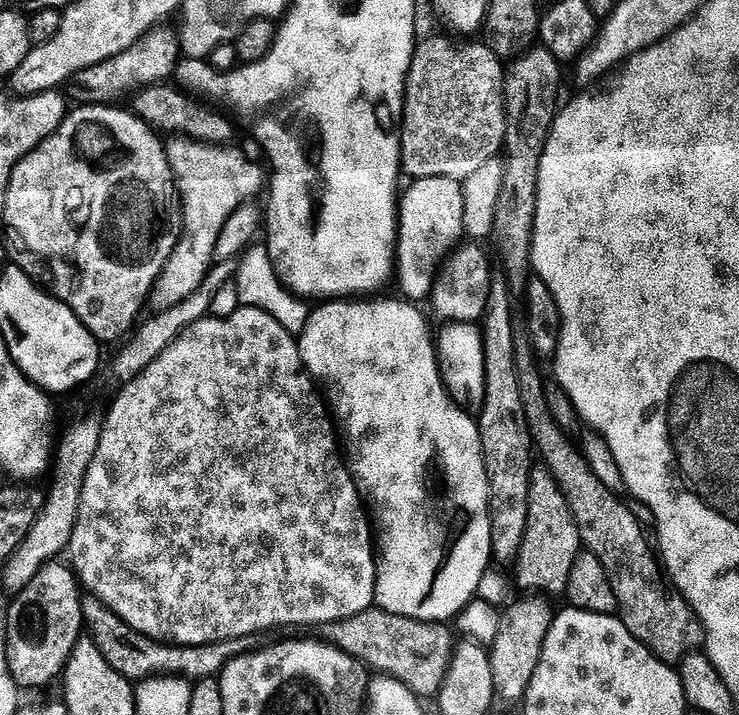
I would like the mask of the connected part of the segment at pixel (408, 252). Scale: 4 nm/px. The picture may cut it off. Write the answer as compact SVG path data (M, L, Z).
M428 178L415 181L408 193L403 193L398 204L398 235L396 238L396 262L394 276L400 279L399 295L409 302L427 301L436 284L438 269L461 243L464 231L464 189L461 181L446 178Z

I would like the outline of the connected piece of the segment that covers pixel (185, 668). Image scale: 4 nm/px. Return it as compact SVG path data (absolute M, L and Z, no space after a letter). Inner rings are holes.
M85 595L83 602L84 622L91 639L96 641L98 650L102 650L106 662L110 662L110 666L114 666L118 674L133 682L152 680L156 677L179 677L187 682L208 682L219 677L226 665L249 651L250 640L246 636L237 640L221 640L218 644L185 648L180 644L165 644L134 630L122 618L118 618L118 614L111 612L98 597Z

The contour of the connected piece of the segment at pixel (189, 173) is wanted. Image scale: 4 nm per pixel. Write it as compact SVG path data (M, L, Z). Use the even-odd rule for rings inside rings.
M184 138L173 139L173 144L168 148L168 160L172 163L171 175L178 185L179 195L182 197L182 208L184 204L184 228L188 231L188 252L181 256L176 256L166 264L166 276L168 280L168 296L173 302L185 300L191 292L196 291L205 283L204 275L208 272L208 264L213 263L212 255L218 242L218 234L226 226L226 222L235 212L239 212L245 207L260 191L265 191L264 168L255 164L253 160L247 160L243 151L237 150L232 146L211 146L209 144L198 144Z

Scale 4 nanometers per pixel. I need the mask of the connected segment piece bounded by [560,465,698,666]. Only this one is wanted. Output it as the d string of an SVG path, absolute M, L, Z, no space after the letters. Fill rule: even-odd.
M578 466L582 470L566 470L566 478L562 480L562 494L570 506L570 510L576 519L576 525L580 531L580 543L587 551L592 552L606 566L612 578L612 584L620 598L619 615L624 624L649 648L653 654L673 666L679 665L680 661L689 655L688 647L692 644L692 627L697 627L698 621L695 612L688 604L687 600L664 600L660 596L660 576L656 576L656 564L652 564L652 556L648 556L648 548L644 548L644 540L640 540L640 528L636 528L638 518L631 507L627 508L623 504L621 497L615 492L611 492L590 470L590 466Z

